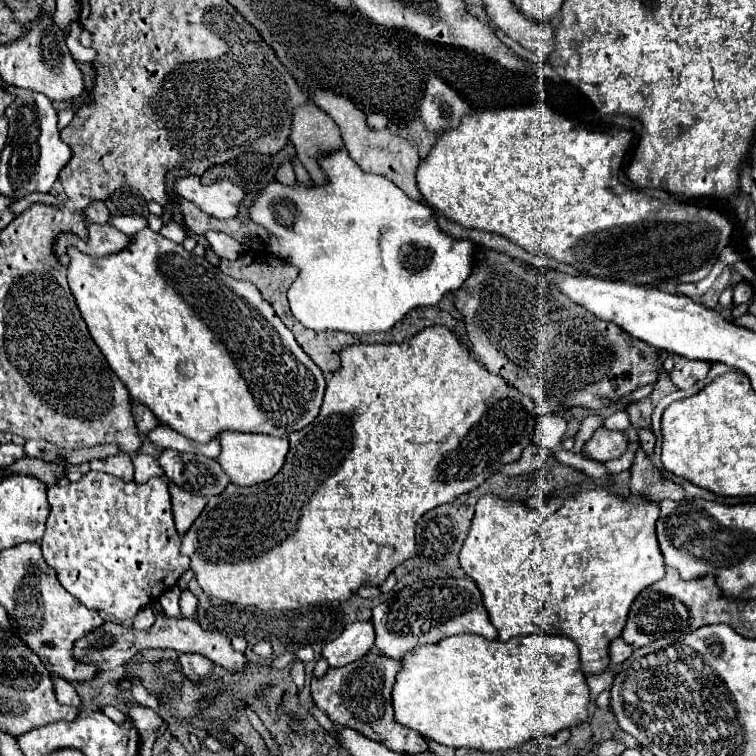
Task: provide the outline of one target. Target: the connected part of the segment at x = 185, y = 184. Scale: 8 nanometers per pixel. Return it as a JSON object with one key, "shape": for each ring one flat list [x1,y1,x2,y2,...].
{"shape":[[195,175,175,179,173,189,177,195,195,203,199,211,215,219,233,219,237,215,239,203,245,197,245,193,231,181,217,179,211,185,203,185]]}

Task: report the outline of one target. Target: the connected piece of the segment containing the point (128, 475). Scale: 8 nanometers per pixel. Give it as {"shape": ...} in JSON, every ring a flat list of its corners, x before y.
{"shape":[[127,453,113,455,113,457,107,457,107,459,95,459,89,465,91,465,93,471,103,471,103,473,119,477,123,481,133,479,133,465,131,465,131,457]]}

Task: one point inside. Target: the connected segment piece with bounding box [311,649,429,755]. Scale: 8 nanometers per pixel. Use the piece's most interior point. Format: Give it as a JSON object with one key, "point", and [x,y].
{"point":[359,694]}

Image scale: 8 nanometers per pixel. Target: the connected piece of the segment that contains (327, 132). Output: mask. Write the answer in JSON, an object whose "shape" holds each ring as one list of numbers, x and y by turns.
{"shape":[[305,103,293,111,289,141,293,143,297,157,311,179,315,183,325,183,325,175,317,165,317,157,343,147,341,133,335,121,313,103]]}

